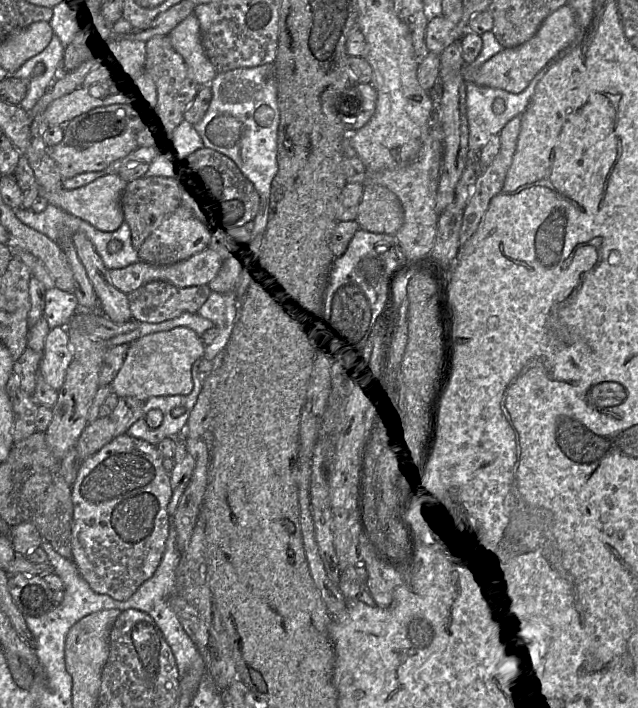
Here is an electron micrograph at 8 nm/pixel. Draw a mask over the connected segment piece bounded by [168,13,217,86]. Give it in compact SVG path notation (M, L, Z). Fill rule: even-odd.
M196 15L187 16L168 36L174 49L183 57L194 81L199 86L210 84L217 71L203 48Z

